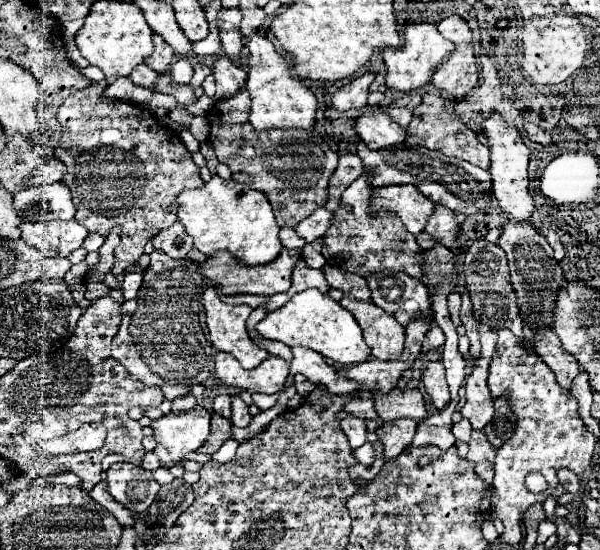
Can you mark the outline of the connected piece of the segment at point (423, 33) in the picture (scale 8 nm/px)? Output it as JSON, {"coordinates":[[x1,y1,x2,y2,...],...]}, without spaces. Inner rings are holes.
{"coordinates":[[407,23,403,35,405,35,405,39,403,39,401,49,383,49,383,61,387,65,385,85,409,93,417,87,423,87,427,81,431,81,433,71,439,65,443,65,443,61,447,61,447,57,451,57,453,43,449,39,445,39,437,31,437,27,431,23]]}

